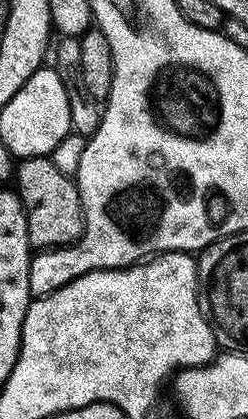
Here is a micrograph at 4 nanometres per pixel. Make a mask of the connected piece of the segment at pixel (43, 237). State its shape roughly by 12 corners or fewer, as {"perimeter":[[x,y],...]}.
{"perimeter":[[53,158],[16,167],[31,248],[73,247],[86,231],[78,184]]}

